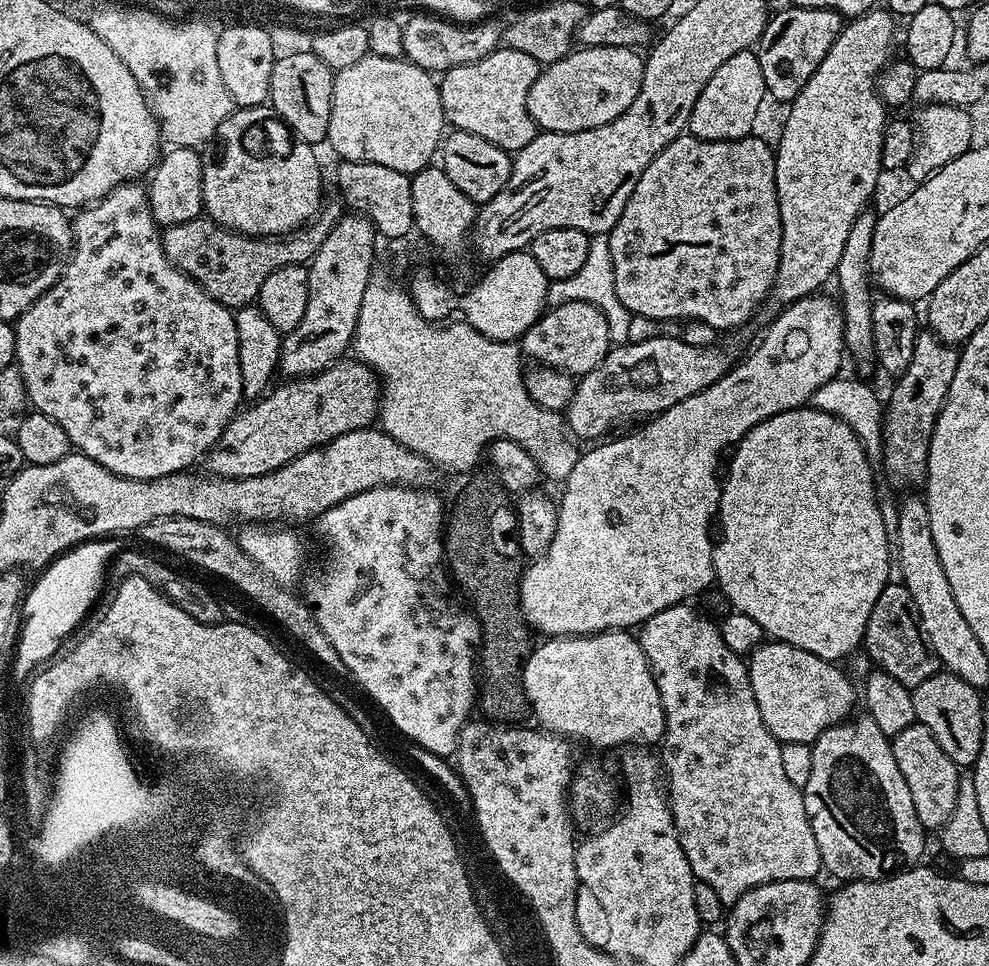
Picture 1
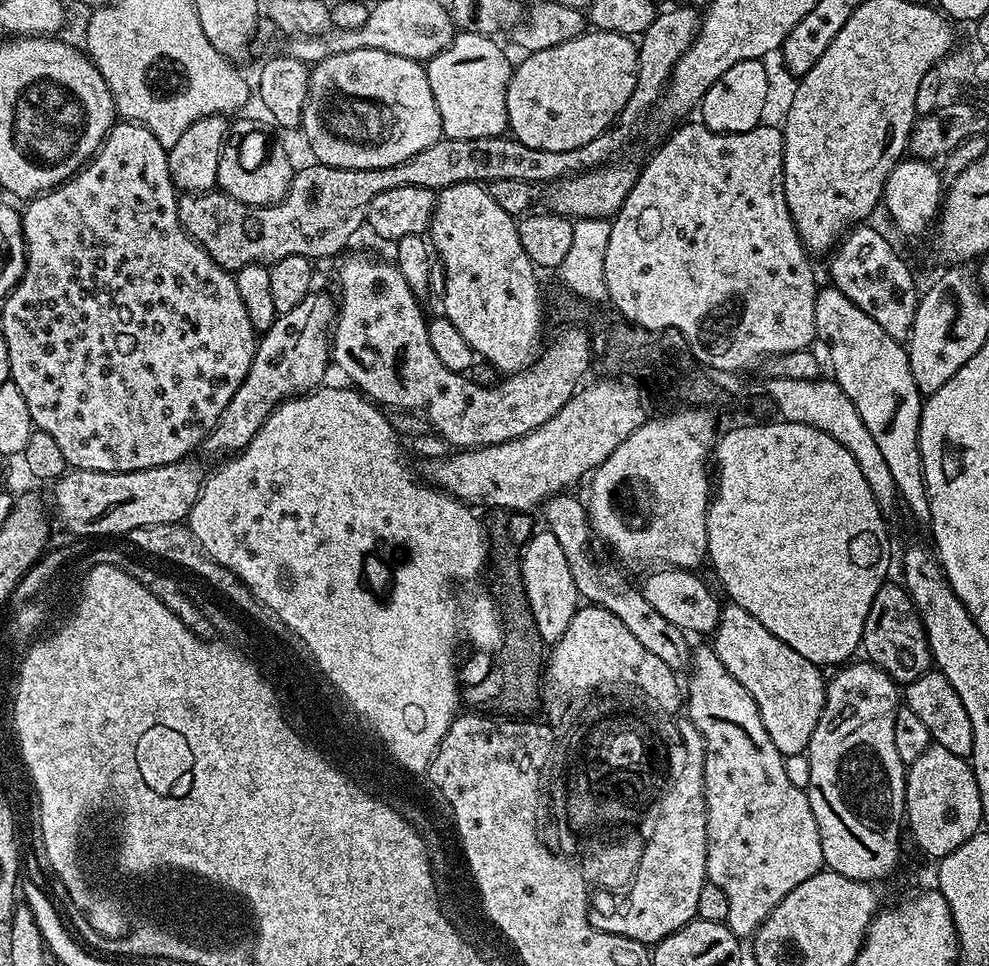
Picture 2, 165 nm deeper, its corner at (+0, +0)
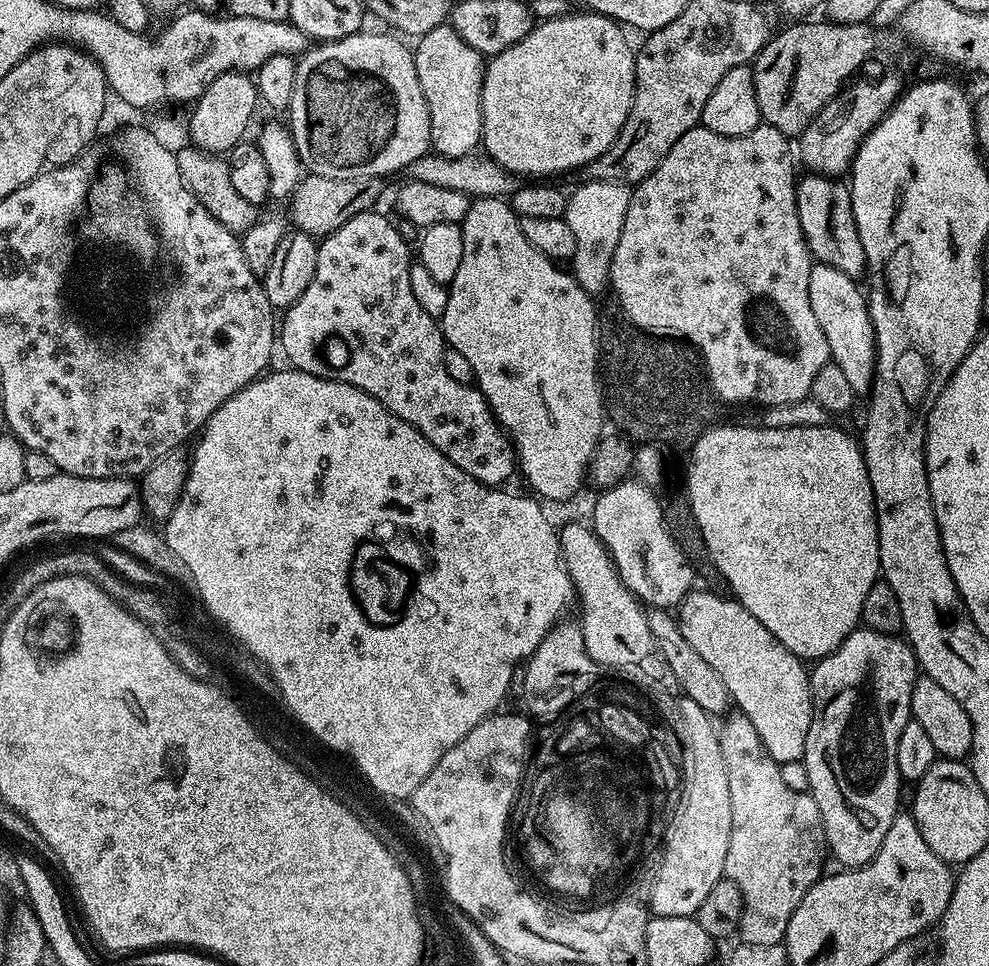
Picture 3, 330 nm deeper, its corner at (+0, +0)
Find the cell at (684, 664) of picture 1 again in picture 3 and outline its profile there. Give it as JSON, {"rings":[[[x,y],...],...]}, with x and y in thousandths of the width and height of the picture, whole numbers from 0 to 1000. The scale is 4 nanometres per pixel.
{"rings":[[[744,735],[732,747],[727,759],[730,789],[734,789],[734,805],[738,810],[740,848],[732,905],[750,925],[752,941],[746,969],[751,976],[762,979],[792,978],[799,946],[807,942],[815,921],[834,902],[831,843],[827,843],[827,830],[823,830],[820,820],[804,820],[795,814],[789,792],[770,772],[770,764],[766,764],[758,743]]]}

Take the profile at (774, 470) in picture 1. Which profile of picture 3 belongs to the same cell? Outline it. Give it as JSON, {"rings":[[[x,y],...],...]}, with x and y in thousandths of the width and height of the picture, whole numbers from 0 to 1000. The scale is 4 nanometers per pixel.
{"rings":[[[836,438],[831,440],[807,440],[806,443],[787,443],[777,444],[769,441],[755,443],[752,439],[732,439],[729,443],[725,441],[717,441],[713,447],[706,453],[706,458],[700,461],[696,472],[696,510],[694,517],[700,523],[700,531],[706,540],[706,545],[710,549],[710,557],[714,561],[714,565],[720,575],[720,581],[726,586],[726,590],[730,590],[730,594],[734,598],[739,616],[748,622],[748,626],[754,631],[758,631],[758,636],[762,636],[762,640],[766,640],[766,644],[770,644],[770,648],[775,648],[775,652],[779,652],[779,656],[783,656],[783,660],[787,660],[787,665],[791,665],[791,669],[795,669],[804,679],[808,679],[814,685],[824,685],[830,683],[832,679],[838,679],[839,676],[851,666],[859,657],[860,654],[871,645],[870,637],[872,636],[872,623],[876,623],[876,615],[880,611],[880,607],[884,607],[884,602],[891,595],[890,590],[890,566],[888,565],[888,545],[886,543],[886,525],[884,524],[884,516],[882,514],[882,504],[880,503],[880,495],[876,487],[876,478],[874,470],[869,459],[866,460],[852,447],[849,443],[839,443]]]}

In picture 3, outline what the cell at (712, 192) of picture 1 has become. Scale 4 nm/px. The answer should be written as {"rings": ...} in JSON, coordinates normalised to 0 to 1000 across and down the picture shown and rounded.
{"rings":[[[771,126],[758,135],[756,141],[727,141],[711,130],[694,135],[694,139],[690,139],[690,143],[677,151],[677,159],[665,168],[661,180],[638,196],[633,230],[629,230],[629,242],[621,259],[615,289],[618,301],[623,301],[622,310],[627,319],[646,340],[664,346],[683,346],[699,356],[714,382],[717,399],[725,415],[731,417],[733,414],[736,418],[770,418],[769,420],[781,422],[816,414],[823,391],[841,372],[835,346],[831,346],[831,337],[827,337],[827,329],[823,329],[823,321],[819,317],[819,280],[823,270],[807,230],[806,167],[803,165],[802,150],[800,153],[797,149],[800,149],[798,142]]]}

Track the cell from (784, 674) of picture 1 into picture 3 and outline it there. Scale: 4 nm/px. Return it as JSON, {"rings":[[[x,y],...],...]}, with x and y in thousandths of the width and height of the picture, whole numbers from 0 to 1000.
{"rings":[[[701,611],[688,622],[686,641],[690,652],[690,660],[694,660],[694,665],[698,665],[698,669],[702,669],[703,675],[722,693],[726,698],[726,702],[730,702],[739,728],[754,743],[758,743],[758,748],[762,752],[762,756],[766,756],[766,764],[770,764],[770,772],[775,772],[779,785],[783,785],[788,792],[803,789],[804,787],[812,787],[813,777],[815,776],[815,760],[819,756],[819,747],[821,746],[821,705],[814,684],[810,683],[808,679],[804,679],[795,669],[791,669],[791,665],[787,665],[787,660],[783,660],[783,656],[779,656],[779,652],[775,652],[775,648],[770,648],[770,644],[766,644],[766,640],[762,640],[762,636],[758,636],[758,631],[751,629],[748,622],[743,619],[724,617],[721,613],[715,611]]]}

